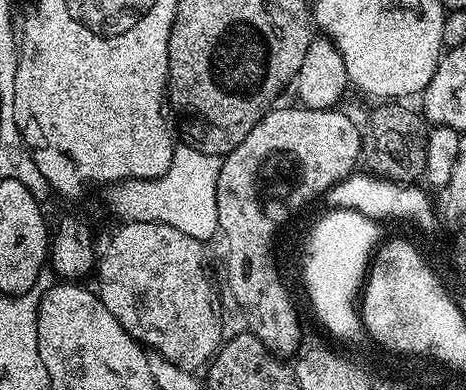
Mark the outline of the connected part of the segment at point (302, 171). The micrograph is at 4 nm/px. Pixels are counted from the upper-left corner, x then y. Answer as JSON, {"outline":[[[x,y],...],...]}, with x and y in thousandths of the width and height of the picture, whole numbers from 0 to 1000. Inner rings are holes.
{"outline":[[[646,269],[605,272],[579,282],[524,362],[476,408],[472,454],[464,464],[464,536],[474,610],[485,610],[485,726],[494,733],[496,762],[528,805],[526,836],[539,859],[567,874],[573,900],[599,915],[622,915],[614,910],[629,913],[650,887],[648,828],[639,821],[639,787],[588,667],[588,600],[663,521],[689,513],[708,479],[747,456],[770,426],[777,336],[734,279],[695,285]]]}

